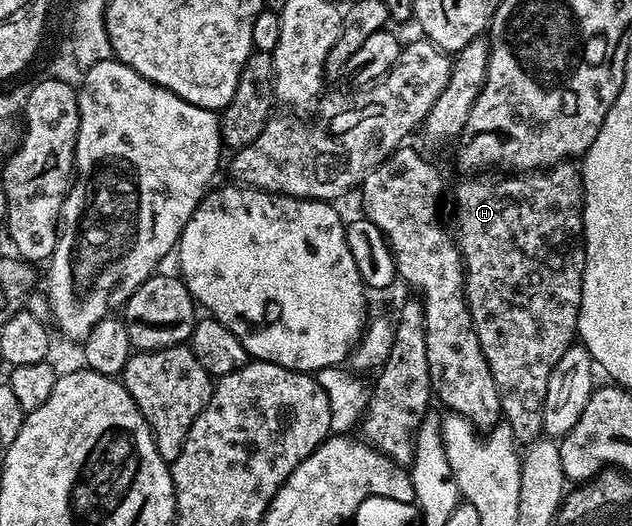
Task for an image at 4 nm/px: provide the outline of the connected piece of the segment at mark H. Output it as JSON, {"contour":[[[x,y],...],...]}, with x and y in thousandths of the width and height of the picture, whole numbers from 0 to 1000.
{"contour":[[[899,306],[899,308],[881,308],[881,310],[878,310],[878,314],[877,314],[877,316],[864,316],[864,317],[862,317],[862,321],[861,321],[861,323],[834,323],[834,325],[829,325],[829,327],[812,327],[812,329],[807,329],[807,331],[805,331],[805,333],[804,333],[804,335],[793,335],[793,337],[799,337],[799,338],[774,338],[774,337],[780,337],[780,335],[736,335],[736,340],[733,340],[733,342],[731,342],[731,346],[729,346],[729,348],[726,348],[726,350],[725,350],[725,354],[723,354],[723,437],[722,437],[722,435],[720,435],[720,458],[722,458],[722,462],[723,462],[723,473],[725,473],[725,475],[728,475],[728,479],[729,479],[729,494],[731,494],[731,498],[734,498],[734,502],[736,502],[736,574],[737,574],[737,576],[739,576],[739,580],[741,580],[741,582],[742,582],[742,591],[744,591],[744,593],[745,593],[745,608],[747,608],[747,610],[748,610],[748,622],[750,622],[750,624],[752,624],[752,639],[758,639],[758,654],[759,654],[759,656],[761,656],[761,660],[763,660],[763,662],[764,662],[764,677],[766,677],[766,679],[767,679],[767,683],[769,683],[769,684],[771,684],[771,692],[772,692],[772,694],[774,694],[774,698],[775,698],[775,700],[777,700],[777,715],[778,715],[778,717],[780,717],[780,721],[782,721],[782,722],[783,722],[783,730],[785,730],[785,732],[786,732],[786,741],[788,741],[788,743],[790,743],[790,760],[791,760],[791,762],[793,762],[793,783],[794,783],[794,789],[796,789],[796,795],[797,795],[797,800],[799,800],[799,802],[801,802],[801,804],[802,804],[802,808],[805,808],[805,812],[807,812],[807,814],[809,814],[809,821],[810,821],[810,823],[812,823],[812,838],[813,838],[813,840],[816,840],[816,842],[820,842],[820,844],[823,844],[823,846],[824,846],[824,848],[826,848],[826,850],[832,850],[832,848],[839,848],[839,846],[840,846],[840,842],[842,842],[842,840],[843,840],[843,838],[845,838],[845,837],[847,837],[847,835],[848,835],[848,833],[854,833],[854,831],[858,831],[858,825],[859,825],[859,783],[858,783],[858,781],[856,781],[856,778],[858,778],[858,776],[859,776],[859,760],[866,760],[866,722],[872,722],[872,700],[878,700],[878,692],[884,692],[884,677],[891,677],[891,669],[897,669],[897,662],[899,662],[899,660],[900,660],[900,658],[903,658],[903,656],[908,656],[908,650],[910,650],[910,637],[911,637],[911,633],[913,633],[913,603],[915,603],[915,601],[916,601],[916,593],[918,593],[918,591],[919,591],[919,542],[921,542],[921,540],[922,540],[922,517],[924,517],[924,515],[926,515],[926,443],[924,443],[924,441],[922,441],[922,411],[921,411],[921,409],[919,409],[919,397],[921,397],[921,395],[922,395],[922,380],[921,380],[921,378],[919,378],[919,327],[918,327],[918,321],[915,321],[915,317],[913,317],[913,316],[911,316],[911,314],[908,314],[908,310],[907,310],[907,308],[905,308],[905,306]]]}

